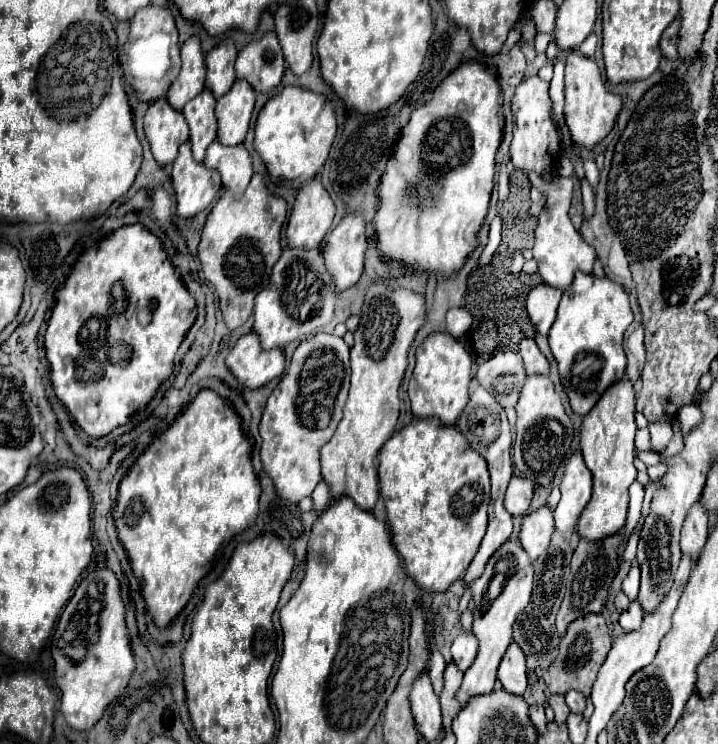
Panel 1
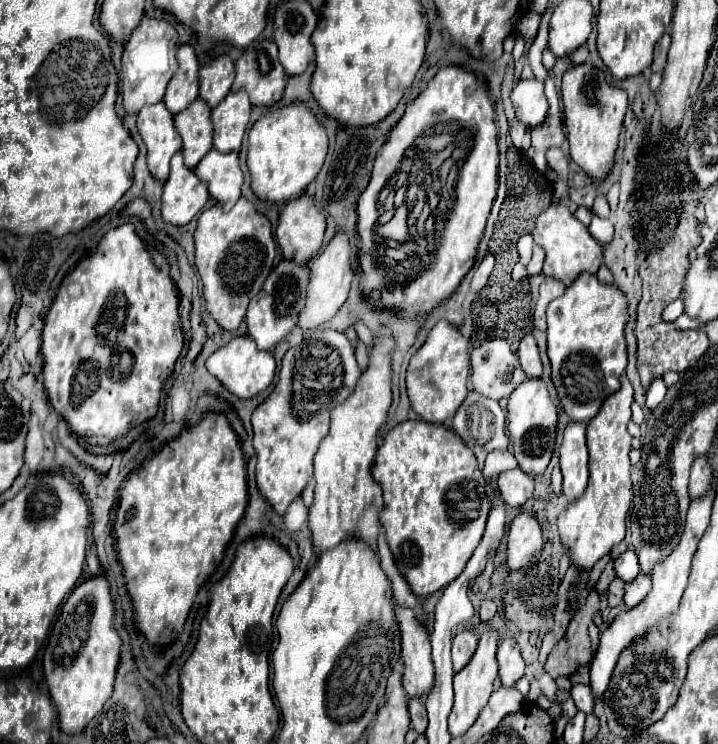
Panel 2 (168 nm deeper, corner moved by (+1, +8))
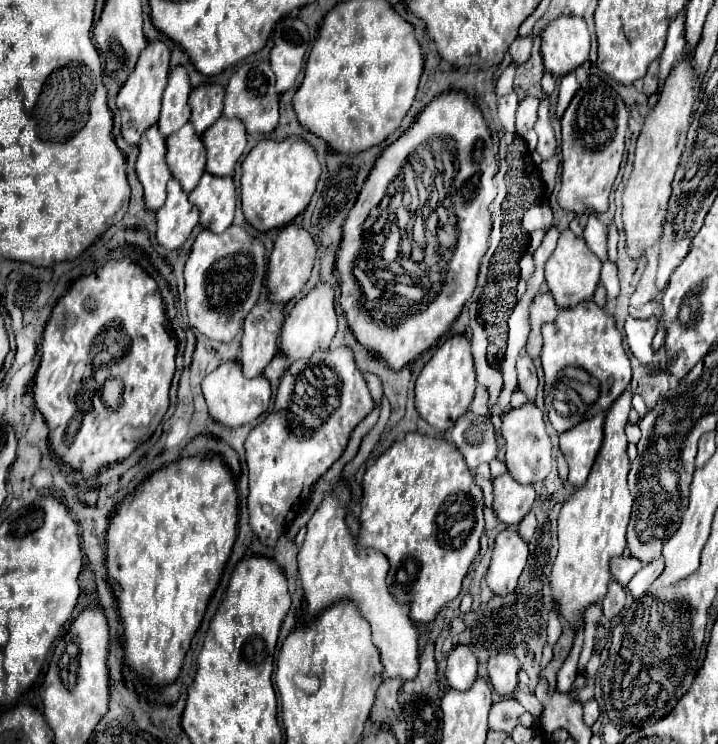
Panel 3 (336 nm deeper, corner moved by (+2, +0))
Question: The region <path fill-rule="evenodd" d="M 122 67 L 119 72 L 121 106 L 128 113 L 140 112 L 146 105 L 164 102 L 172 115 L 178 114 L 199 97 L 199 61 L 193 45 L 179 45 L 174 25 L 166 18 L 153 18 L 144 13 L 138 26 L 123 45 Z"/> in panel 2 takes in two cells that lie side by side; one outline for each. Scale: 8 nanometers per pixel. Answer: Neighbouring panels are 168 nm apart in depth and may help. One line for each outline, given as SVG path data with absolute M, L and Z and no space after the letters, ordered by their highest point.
M144 13L138 26L123 45L122 67L119 72L121 106L128 113L140 112L146 105L163 102L164 93L178 70L179 37L174 25L166 18L153 18Z
M184 43L177 50L178 70L167 86L163 102L172 115L178 114L199 97L199 61L193 45Z

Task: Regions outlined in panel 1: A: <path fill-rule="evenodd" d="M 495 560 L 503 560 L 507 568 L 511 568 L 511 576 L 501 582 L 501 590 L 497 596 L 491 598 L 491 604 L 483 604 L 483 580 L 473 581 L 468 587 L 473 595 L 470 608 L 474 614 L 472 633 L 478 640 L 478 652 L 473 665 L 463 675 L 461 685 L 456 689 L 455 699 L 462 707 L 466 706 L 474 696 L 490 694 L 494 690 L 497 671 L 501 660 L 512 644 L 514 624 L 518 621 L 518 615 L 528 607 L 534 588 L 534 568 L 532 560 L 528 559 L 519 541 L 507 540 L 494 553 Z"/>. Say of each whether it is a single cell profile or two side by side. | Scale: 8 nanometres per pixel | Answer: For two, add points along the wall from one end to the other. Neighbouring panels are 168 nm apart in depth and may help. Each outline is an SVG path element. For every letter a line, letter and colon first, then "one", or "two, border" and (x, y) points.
A: one

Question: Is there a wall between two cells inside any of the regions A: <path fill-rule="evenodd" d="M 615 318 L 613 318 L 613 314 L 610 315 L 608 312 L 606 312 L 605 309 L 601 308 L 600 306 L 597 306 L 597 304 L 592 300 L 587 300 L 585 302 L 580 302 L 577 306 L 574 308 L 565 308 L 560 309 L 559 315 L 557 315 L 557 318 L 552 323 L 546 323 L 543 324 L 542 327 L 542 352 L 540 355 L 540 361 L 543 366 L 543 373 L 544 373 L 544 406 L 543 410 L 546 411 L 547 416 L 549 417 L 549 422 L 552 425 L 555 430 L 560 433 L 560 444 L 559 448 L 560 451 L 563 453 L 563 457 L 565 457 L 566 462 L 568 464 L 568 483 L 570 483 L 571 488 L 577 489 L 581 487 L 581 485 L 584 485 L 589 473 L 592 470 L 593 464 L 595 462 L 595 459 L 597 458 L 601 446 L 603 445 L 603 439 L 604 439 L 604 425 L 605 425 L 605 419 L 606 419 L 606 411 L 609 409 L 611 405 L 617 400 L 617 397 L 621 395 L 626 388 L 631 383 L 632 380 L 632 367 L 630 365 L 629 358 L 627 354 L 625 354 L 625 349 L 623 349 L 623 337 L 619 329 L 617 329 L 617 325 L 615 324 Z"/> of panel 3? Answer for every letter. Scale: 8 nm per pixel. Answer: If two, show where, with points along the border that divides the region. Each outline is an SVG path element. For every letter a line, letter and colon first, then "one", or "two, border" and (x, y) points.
A: two, border (605, 411), (599, 411), (592, 417), (560, 433)

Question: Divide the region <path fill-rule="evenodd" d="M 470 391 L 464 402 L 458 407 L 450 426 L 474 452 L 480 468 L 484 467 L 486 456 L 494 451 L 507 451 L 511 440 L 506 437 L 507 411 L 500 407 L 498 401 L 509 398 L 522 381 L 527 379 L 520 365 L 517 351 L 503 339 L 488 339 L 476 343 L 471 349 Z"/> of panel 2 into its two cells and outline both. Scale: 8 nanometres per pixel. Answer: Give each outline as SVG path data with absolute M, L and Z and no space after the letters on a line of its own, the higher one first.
M488 339L484 343L476 343L471 349L470 390L485 394L496 401L509 398L522 381L527 379L520 365L517 351L503 339Z
M470 390L458 407L450 426L469 446L470 451L474 452L480 468L484 467L486 456L490 452L507 451L511 448L511 440L504 433L504 428L507 427L507 411L500 407L498 401L488 398L485 394Z

